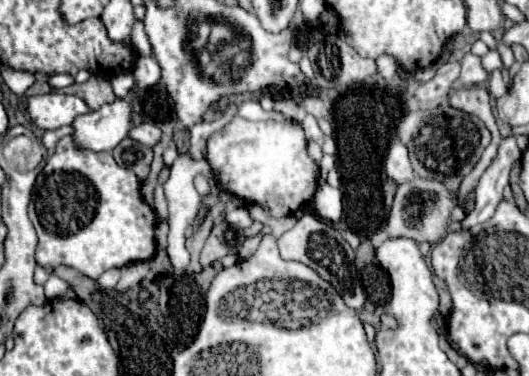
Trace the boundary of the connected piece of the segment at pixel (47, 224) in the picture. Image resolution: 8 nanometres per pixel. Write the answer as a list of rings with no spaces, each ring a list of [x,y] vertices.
[[[71,136],[61,138],[55,154],[37,176],[29,204],[29,218],[39,236],[37,264],[49,274],[57,266],[71,266],[97,280],[105,270],[151,260],[157,216],[143,202],[139,188],[139,178],[117,166],[111,152],[77,150]]]

